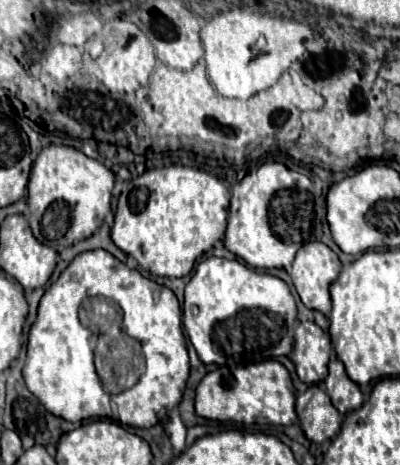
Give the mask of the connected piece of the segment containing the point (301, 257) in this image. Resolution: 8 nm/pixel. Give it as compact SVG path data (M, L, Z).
M308 242L298 250L292 264L292 282L306 308L330 314L330 284L338 278L342 264L322 242Z

